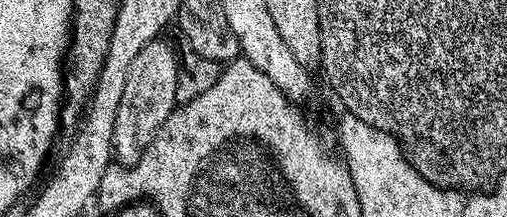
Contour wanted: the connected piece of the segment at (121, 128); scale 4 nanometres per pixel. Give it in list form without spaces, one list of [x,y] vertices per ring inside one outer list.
[[[164,40],[145,44],[137,52],[133,64],[129,64],[129,80],[125,80],[125,93],[117,108],[117,120],[113,128],[113,158],[120,166],[129,167],[145,152],[145,148],[157,136],[161,124],[169,120],[176,108],[177,76],[179,75],[179,58],[177,50]]]

